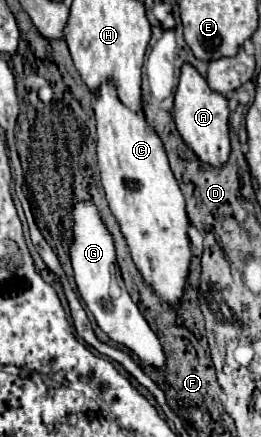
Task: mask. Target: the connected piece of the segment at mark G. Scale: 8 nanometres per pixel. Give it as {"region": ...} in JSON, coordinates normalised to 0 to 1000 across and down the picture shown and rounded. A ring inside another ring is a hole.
{"region":[[[299,460],[276,478],[276,556],[268,556],[268,597],[284,611],[284,638],[291,657],[307,666],[314,689],[352,712],[375,748],[444,785],[483,789],[498,803],[513,803],[559,835],[582,835],[598,844],[621,844],[636,831],[621,789],[590,757],[567,748],[559,730],[544,725],[529,698],[498,684],[460,629],[452,629],[452,597],[444,597],[444,565],[421,529],[406,524],[391,492],[375,474],[352,460]],[[429,629],[452,629],[452,648],[467,657],[467,675],[452,684],[429,684],[414,675],[414,657],[429,643]]]}

